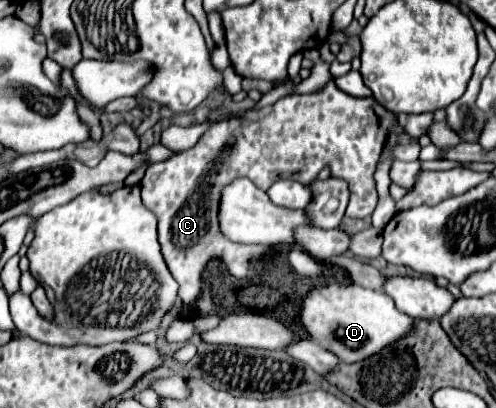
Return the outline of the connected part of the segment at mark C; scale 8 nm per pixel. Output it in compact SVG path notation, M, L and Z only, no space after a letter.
M334 80L326 82L326 86L312 94L290 94L280 98L276 104L246 112L242 118L224 120L214 124L190 150L184 150L172 156L166 162L158 162L148 166L142 188L142 202L148 210L152 210L158 218L158 242L164 262L176 278L180 290L178 296L184 304L192 304L200 296L200 276L206 264L212 258L220 258L228 264L228 270L236 278L252 278L264 270L264 262L268 262L276 252L270 246L262 244L234 244L220 234L218 228L218 200L220 190L228 182L240 176L248 176L258 188L268 190L272 182L278 178L290 178L298 182L314 182L322 168L330 168L332 178L342 178L348 182L350 200L346 208L346 216L350 218L366 218L374 212L378 194L374 186L374 166L380 158L384 142L390 134L394 114L380 106L374 98L354 98L342 92Z

